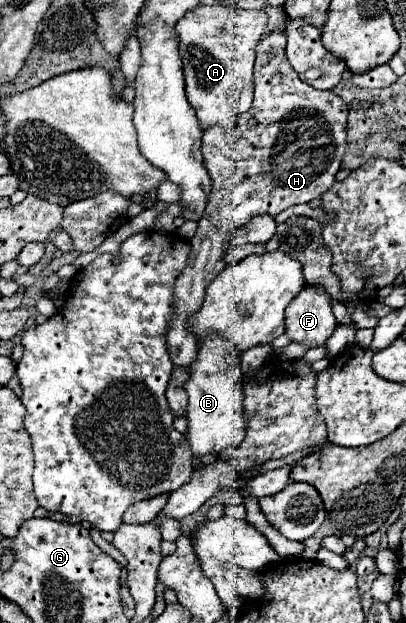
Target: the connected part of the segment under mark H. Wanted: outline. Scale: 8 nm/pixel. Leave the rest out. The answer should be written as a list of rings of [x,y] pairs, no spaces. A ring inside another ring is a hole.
[[[274,32],[264,40],[260,40],[256,48],[256,68],[254,68],[256,88],[254,88],[252,108],[244,116],[240,116],[240,124],[234,130],[210,128],[202,136],[202,154],[204,154],[204,164],[212,178],[212,192],[208,198],[208,208],[204,210],[204,216],[198,222],[198,230],[190,240],[192,252],[188,264],[174,282],[174,316],[168,322],[166,342],[168,342],[170,360],[178,368],[188,368],[196,360],[198,340],[190,332],[188,320],[196,312],[196,308],[202,306],[206,286],[214,280],[214,276],[218,276],[226,268],[224,252],[228,252],[230,248],[232,232],[256,216],[268,214],[274,218],[290,206],[308,204],[316,200],[318,196],[322,196],[332,188],[336,172],[340,170],[340,162],[346,150],[348,108],[338,94],[314,90],[312,86],[304,84],[288,64],[284,50],[286,50],[286,36],[280,32]]]

